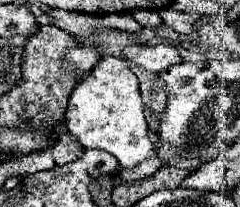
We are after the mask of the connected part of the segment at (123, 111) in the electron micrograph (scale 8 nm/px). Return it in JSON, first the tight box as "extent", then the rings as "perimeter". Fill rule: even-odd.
{"extent":[64,56,154,168],"perimeter":[[[104,56],[86,82],[72,90],[68,110],[64,114],[64,124],[68,134],[74,136],[82,148],[110,152],[118,158],[120,168],[134,168],[154,156],[154,144],[148,136],[138,78],[122,58]]]}

